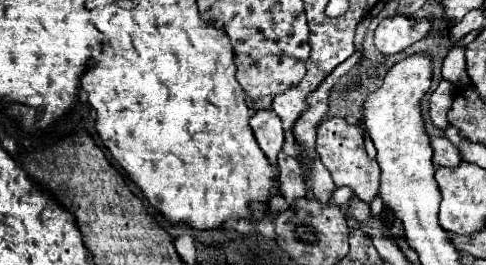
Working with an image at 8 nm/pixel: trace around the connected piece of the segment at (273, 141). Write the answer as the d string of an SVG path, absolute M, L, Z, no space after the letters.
M257 111L251 117L251 129L267 159L277 161L277 153L281 151L281 145L285 139L281 119L273 111Z

